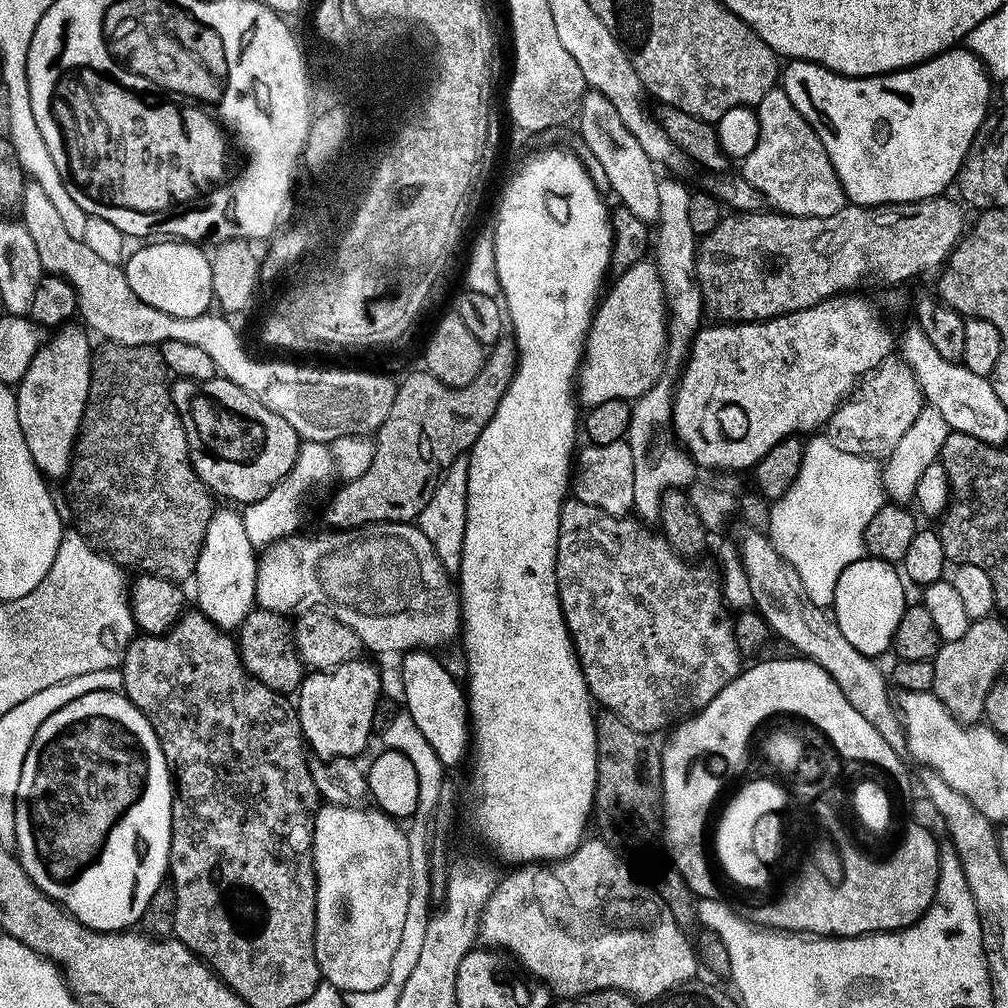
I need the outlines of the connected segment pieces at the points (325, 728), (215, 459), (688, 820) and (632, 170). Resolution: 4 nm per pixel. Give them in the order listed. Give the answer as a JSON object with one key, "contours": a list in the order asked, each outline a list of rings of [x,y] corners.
{"contours":[[[[365,658],[347,660],[333,668],[312,670],[301,680],[298,689],[298,697],[294,707],[296,715],[300,717],[300,730],[306,741],[307,747],[317,752],[320,758],[335,758],[346,756],[359,757],[359,752],[368,744],[368,739],[374,735],[372,723],[374,722],[374,710],[376,703],[380,701],[382,689],[380,689],[380,672]]],[[[223,378],[202,381],[177,379],[175,383],[171,385],[172,403],[175,404],[186,430],[188,457],[198,478],[209,492],[217,497],[225,496],[226,499],[233,500],[228,501],[233,505],[245,506],[270,493],[280,480],[286,478],[295,464],[301,444],[300,435],[294,430],[294,426],[290,426],[290,422],[286,422],[286,418],[267,409],[262,402],[258,402],[258,398]]],[[[795,658],[796,660],[764,660],[753,668],[745,667],[740,675],[734,677],[728,685],[719,692],[711,702],[695,716],[680,721],[671,729],[672,737],[668,745],[662,748],[660,761],[662,762],[662,778],[664,779],[664,814],[662,828],[668,831],[668,852],[672,855],[671,867],[682,874],[682,878],[688,883],[693,897],[703,898],[708,892],[712,892],[712,884],[704,873],[704,860],[700,860],[700,824],[704,824],[704,808],[708,808],[708,800],[716,796],[716,788],[720,788],[718,777],[724,776],[736,764],[740,764],[740,756],[744,756],[744,740],[748,740],[748,732],[756,725],[756,720],[787,714],[794,718],[798,714],[812,716],[836,744],[840,744],[840,752],[848,752],[848,756],[864,756],[864,760],[880,760],[884,768],[892,768],[897,778],[908,780],[910,774],[906,766],[900,761],[901,753],[892,748],[858,710],[846,698],[843,689],[823,666],[816,664],[807,658]]],[[[588,90],[580,99],[579,122],[580,136],[597,166],[604,171],[609,186],[616,191],[619,203],[645,224],[655,225],[658,218],[658,168],[646,158],[646,150],[638,146],[638,138],[626,130],[622,118],[618,118],[618,110],[614,110],[602,94]]]]}

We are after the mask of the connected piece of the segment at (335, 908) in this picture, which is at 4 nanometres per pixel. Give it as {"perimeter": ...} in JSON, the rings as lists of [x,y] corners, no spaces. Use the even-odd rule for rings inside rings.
{"perimeter":[[[325,803],[317,807],[312,857],[316,871],[316,957],[321,977],[341,993],[378,990],[390,974],[390,961],[402,939],[412,875],[408,832],[375,807]]]}

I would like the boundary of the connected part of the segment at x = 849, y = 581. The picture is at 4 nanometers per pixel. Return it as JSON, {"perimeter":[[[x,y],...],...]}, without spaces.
{"perimeter":[[[865,558],[850,562],[850,566],[842,570],[830,612],[838,630],[842,630],[842,638],[846,638],[854,650],[864,656],[880,658],[884,651],[887,653],[891,649],[898,622],[906,607],[904,584],[905,577],[898,571],[897,565],[887,560]]]}

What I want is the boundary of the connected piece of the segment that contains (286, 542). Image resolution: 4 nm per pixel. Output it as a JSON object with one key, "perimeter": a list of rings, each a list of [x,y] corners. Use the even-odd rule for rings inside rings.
{"perimeter":[[[415,523],[364,524],[361,528],[323,531],[317,536],[287,536],[259,553],[255,599],[259,607],[285,614],[301,610],[330,612],[338,622],[350,626],[358,634],[361,645],[372,652],[405,654],[412,649],[437,650],[461,635],[457,585],[442,562],[438,562],[430,538]]]}

